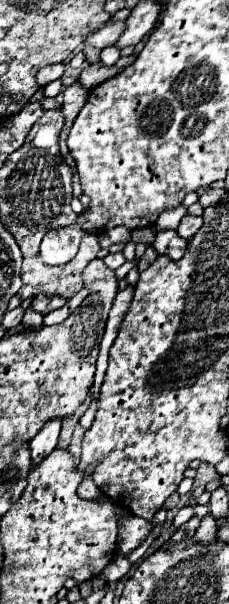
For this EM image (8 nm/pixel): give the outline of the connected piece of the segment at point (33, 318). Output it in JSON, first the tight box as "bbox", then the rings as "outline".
{"bbox":[24,307,44,329],"outline":[[[28,307],[26,315],[24,315],[24,325],[38,329],[38,327],[42,327],[42,319],[44,319],[44,315],[40,315],[38,311],[34,311],[32,307]]]}

